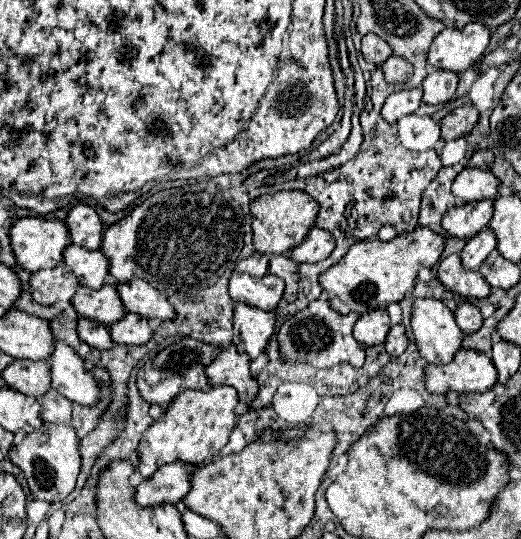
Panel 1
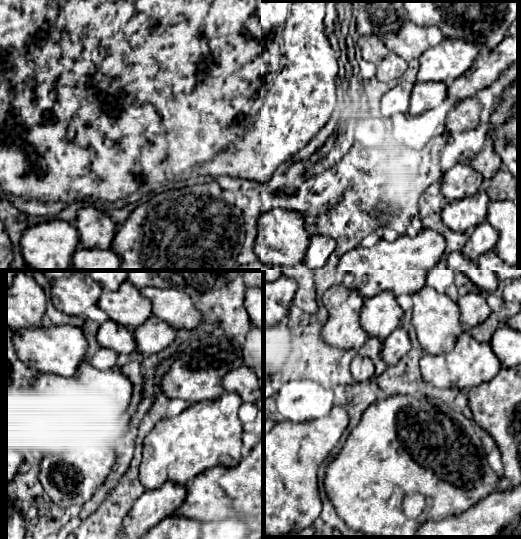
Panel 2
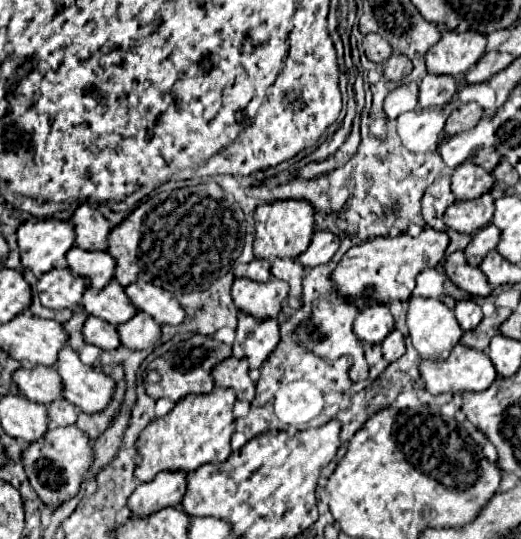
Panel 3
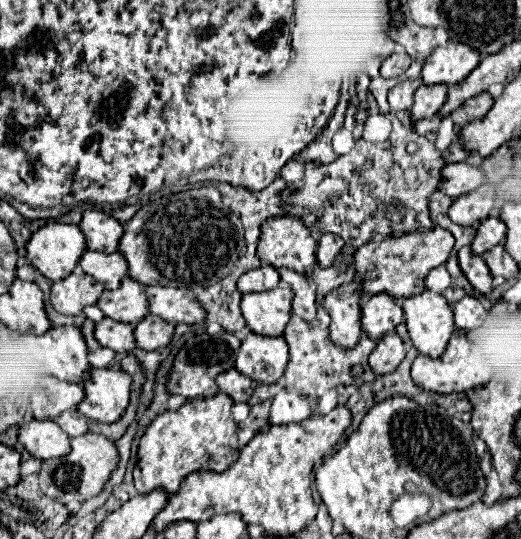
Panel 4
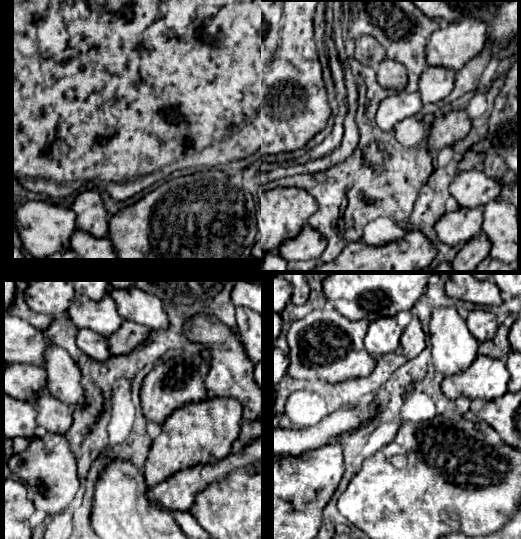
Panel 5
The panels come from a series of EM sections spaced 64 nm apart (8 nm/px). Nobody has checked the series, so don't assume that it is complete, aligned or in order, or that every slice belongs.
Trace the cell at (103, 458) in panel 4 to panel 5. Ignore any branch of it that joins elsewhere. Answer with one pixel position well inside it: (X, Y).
(49, 467)

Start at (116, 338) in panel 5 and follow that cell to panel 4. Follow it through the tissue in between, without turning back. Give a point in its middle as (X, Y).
(152, 334)

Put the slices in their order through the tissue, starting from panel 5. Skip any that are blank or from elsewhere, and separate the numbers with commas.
5, 1, 3, 2, 4

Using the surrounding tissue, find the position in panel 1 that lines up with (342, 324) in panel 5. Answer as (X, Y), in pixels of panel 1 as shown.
(329, 319)

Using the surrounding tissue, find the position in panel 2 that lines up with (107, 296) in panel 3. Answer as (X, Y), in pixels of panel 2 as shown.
(115, 299)

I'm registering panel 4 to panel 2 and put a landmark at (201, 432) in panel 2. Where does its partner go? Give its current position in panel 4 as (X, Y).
(193, 429)

